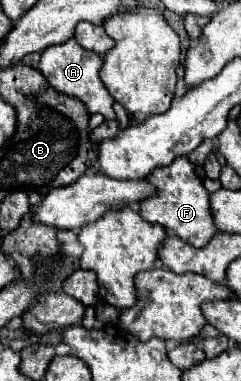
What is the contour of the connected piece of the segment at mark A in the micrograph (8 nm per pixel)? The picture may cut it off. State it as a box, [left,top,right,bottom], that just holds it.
[39,38,115,120]

